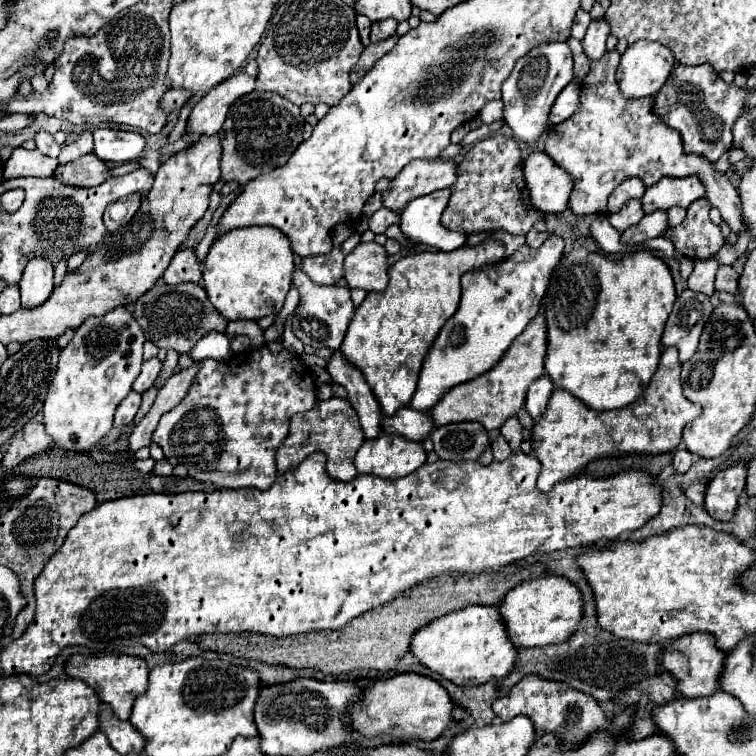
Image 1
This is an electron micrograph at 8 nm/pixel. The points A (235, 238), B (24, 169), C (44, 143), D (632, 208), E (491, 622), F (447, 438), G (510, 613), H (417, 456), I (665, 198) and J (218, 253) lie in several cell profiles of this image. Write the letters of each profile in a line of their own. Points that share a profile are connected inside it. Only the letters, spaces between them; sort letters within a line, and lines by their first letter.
A J
B
C
D
E
F
G
H
I

